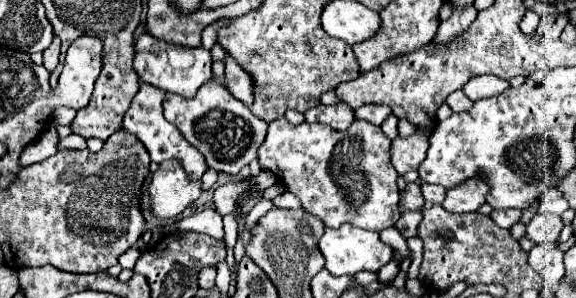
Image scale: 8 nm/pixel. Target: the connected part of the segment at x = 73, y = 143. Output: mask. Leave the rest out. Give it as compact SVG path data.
M69 135L67 139L59 141L59 149L83 149L87 147L87 139L83 139L81 135Z

